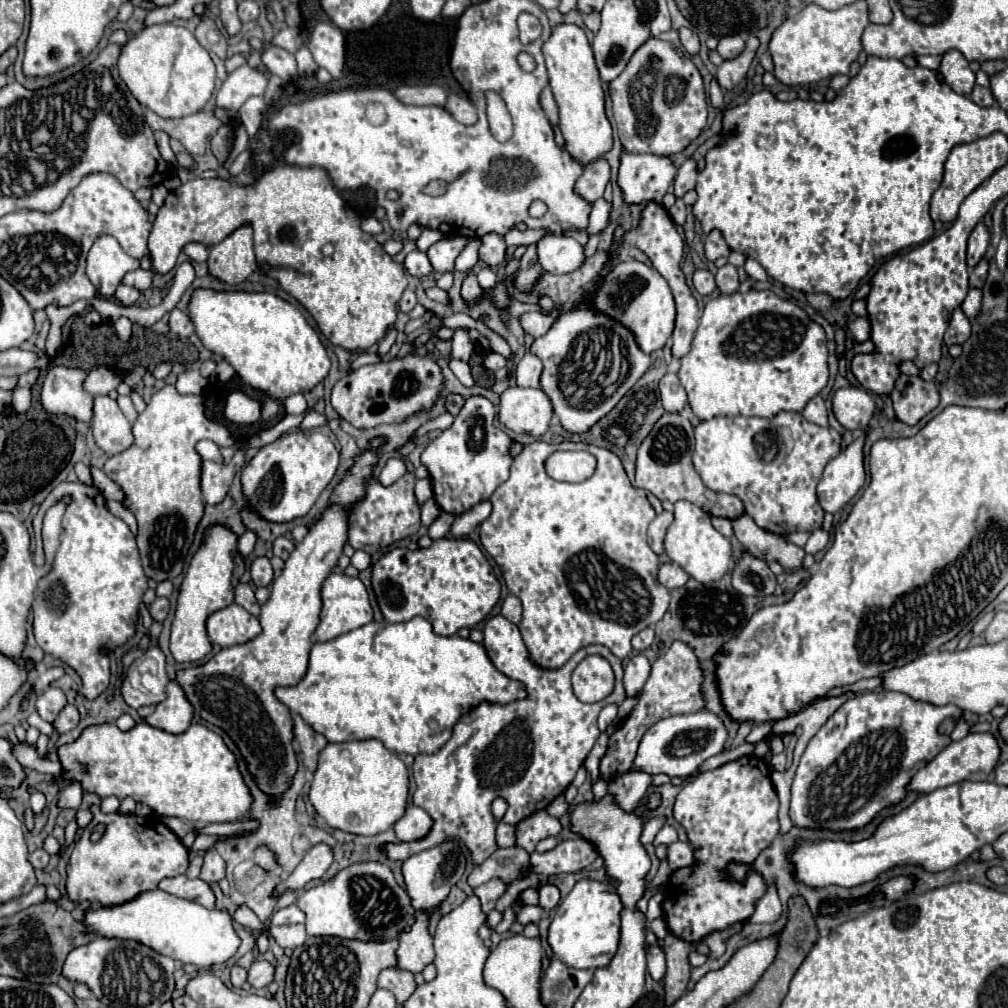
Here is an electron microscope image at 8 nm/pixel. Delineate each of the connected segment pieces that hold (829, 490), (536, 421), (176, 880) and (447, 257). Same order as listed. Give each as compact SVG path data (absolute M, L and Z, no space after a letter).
M865 435L857 437L835 459L827 463L823 477L817 485L817 497L823 511L827 513L839 511L863 487L865 483L863 443Z
M509 387L499 399L499 421L515 433L539 437L547 431L551 415L551 401L541 389Z
M179 875L171 879L163 879L159 883L159 889L175 897L195 901L207 909L215 909L215 893L211 891L209 883L205 883L203 879L189 879L185 875Z
M451 237L451 239L445 239L445 241L433 243L427 251L427 257L429 257L433 269L439 271L439 273L453 271L455 259L463 251L467 241L469 241L467 237Z

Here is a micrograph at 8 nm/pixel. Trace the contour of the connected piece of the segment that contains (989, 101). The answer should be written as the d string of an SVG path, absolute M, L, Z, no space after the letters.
M975 85L975 87L973 87L973 93L971 93L971 99L973 99L977 105L981 105L981 107L991 107L991 105L995 105L993 93L991 93L991 89L987 89L987 87Z

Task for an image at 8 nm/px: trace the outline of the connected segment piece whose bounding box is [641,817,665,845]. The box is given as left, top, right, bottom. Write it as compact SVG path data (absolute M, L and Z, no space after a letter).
M655 817L655 819L651 819L651 821L645 825L643 833L641 833L641 843L643 843L643 845L653 843L653 839L655 839L657 831L663 827L663 823L665 823L665 819L663 819L663 817Z

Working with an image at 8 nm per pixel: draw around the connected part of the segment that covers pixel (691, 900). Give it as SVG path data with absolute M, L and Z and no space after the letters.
M755 755L739 757L731 763L725 763L719 769L699 773L693 781L683 785L681 793L675 799L673 805L673 817L677 823L681 823L687 831L689 843L693 847L693 865L681 867L673 871L667 879L665 885L665 899L663 899L663 919L669 927L669 931L687 941L687 943L699 943L707 935L715 931L723 931L735 923L747 921L753 911L757 901L765 895L767 883L761 873L755 869L749 869L743 881L727 881L727 869L729 865L735 863L745 863L747 867L753 865L757 855L771 845L771 841L779 835L779 821L777 821L777 811L779 811L779 797L777 791L771 783L771 769L765 763L765 759L759 759Z

